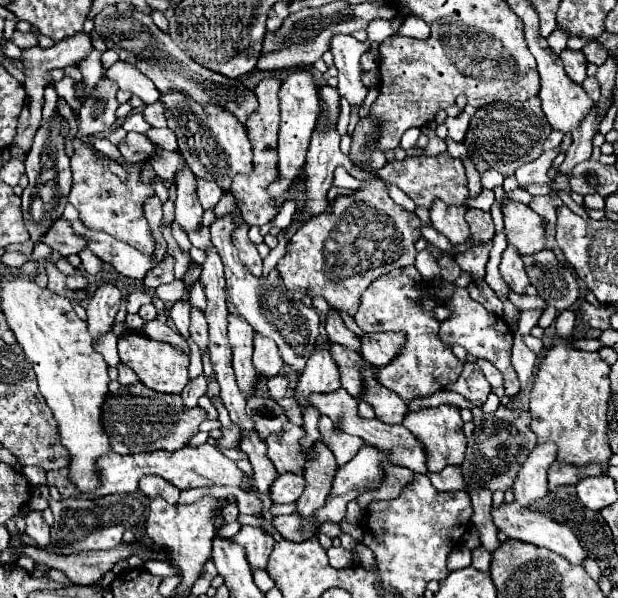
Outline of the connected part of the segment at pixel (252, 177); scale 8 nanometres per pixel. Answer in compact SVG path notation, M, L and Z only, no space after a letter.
M265 78L255 88L255 94L259 98L259 108L257 108L257 114L249 118L249 126L247 126L247 136L253 144L253 166L255 168L249 176L237 176L237 180L233 180L233 186L231 186L231 192L237 198L241 216L249 226L263 226L277 216L277 212L273 212L273 202L269 200L267 186L277 178L277 130L279 130L277 92L279 88L281 88L281 82L275 78Z

